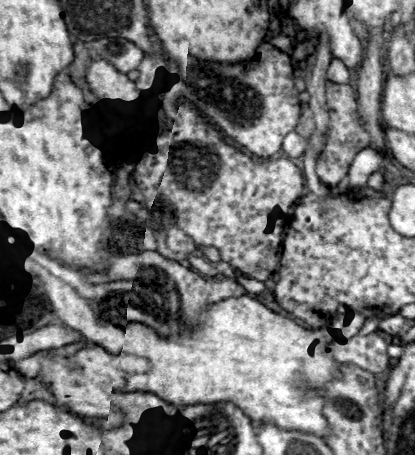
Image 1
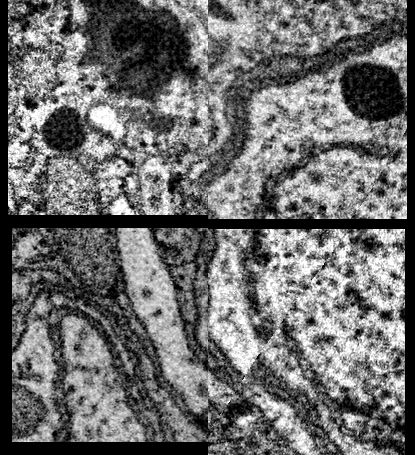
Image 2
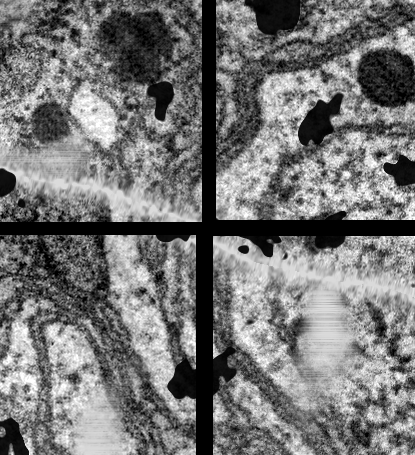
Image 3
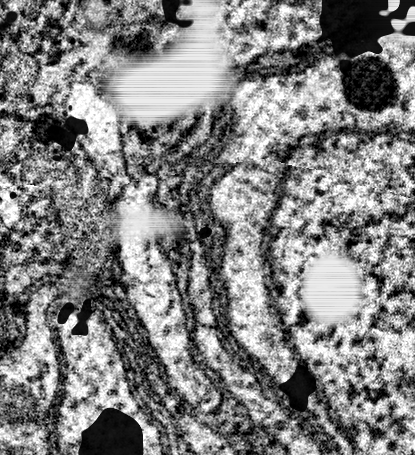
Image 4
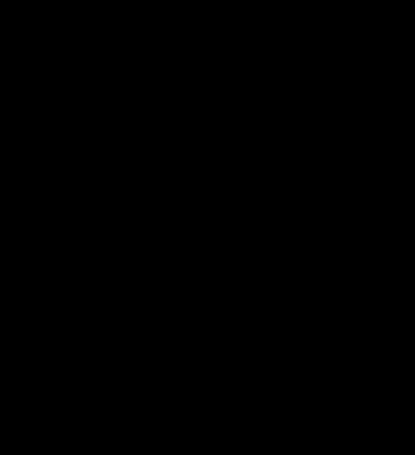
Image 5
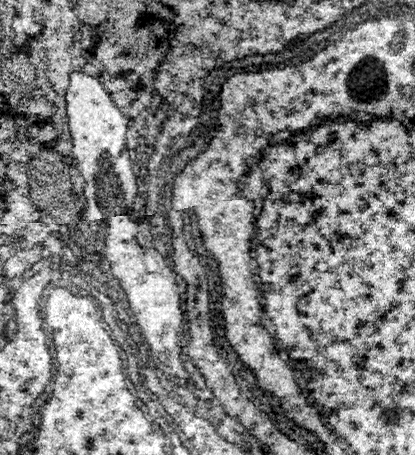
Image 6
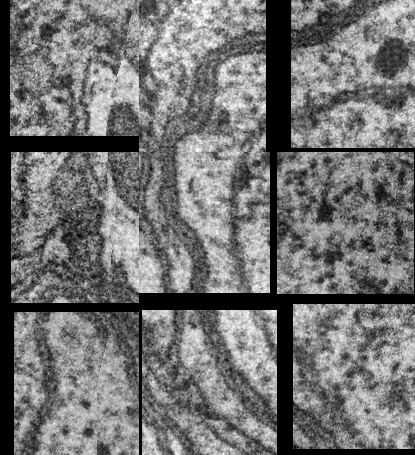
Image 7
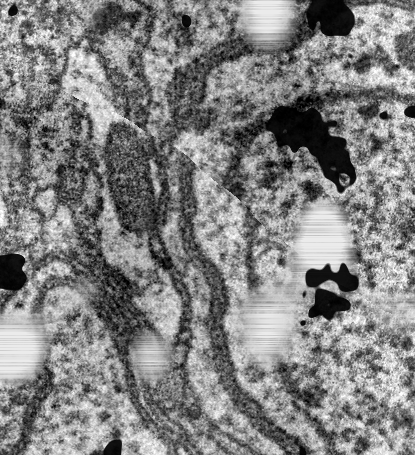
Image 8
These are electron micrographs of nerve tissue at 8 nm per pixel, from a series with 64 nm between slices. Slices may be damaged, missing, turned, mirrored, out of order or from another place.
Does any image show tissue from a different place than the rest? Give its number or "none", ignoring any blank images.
1

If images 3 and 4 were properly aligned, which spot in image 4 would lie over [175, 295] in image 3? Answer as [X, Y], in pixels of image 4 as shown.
[194, 288]

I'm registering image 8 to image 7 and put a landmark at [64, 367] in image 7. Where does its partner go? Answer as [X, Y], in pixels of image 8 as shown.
[65, 352]

